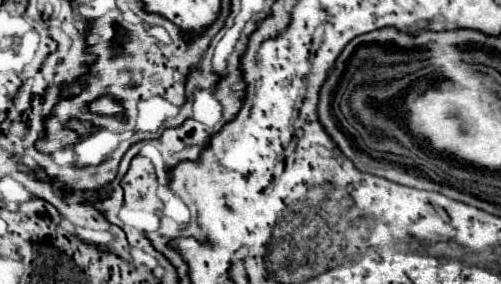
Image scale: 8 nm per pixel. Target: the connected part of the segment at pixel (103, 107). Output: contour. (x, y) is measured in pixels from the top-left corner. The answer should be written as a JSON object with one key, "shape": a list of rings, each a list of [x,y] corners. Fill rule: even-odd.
{"shape":[[[106,95],[106,97],[98,99],[98,101],[94,101],[90,105],[90,111],[92,113],[100,113],[100,115],[118,115],[118,113],[122,113],[122,105]]]}

